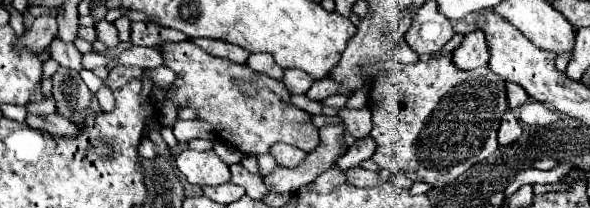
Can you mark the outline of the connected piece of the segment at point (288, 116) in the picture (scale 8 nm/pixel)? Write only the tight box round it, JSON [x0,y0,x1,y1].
[162,41,320,155]

